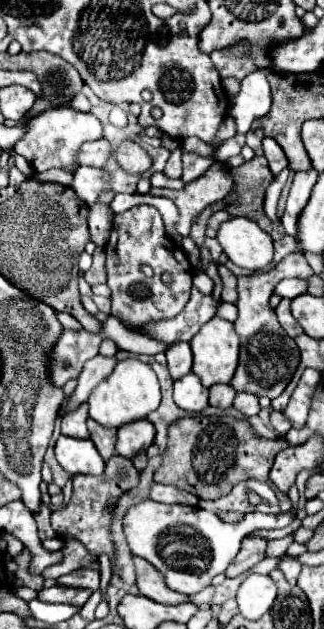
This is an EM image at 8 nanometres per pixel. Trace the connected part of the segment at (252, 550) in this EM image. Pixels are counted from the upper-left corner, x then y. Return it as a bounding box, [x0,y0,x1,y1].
[226,538,266,578]

